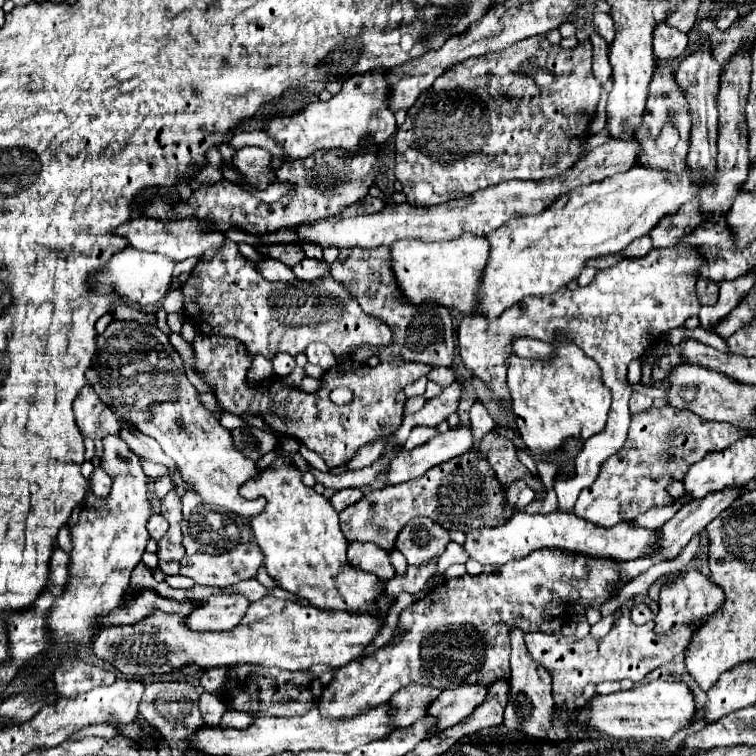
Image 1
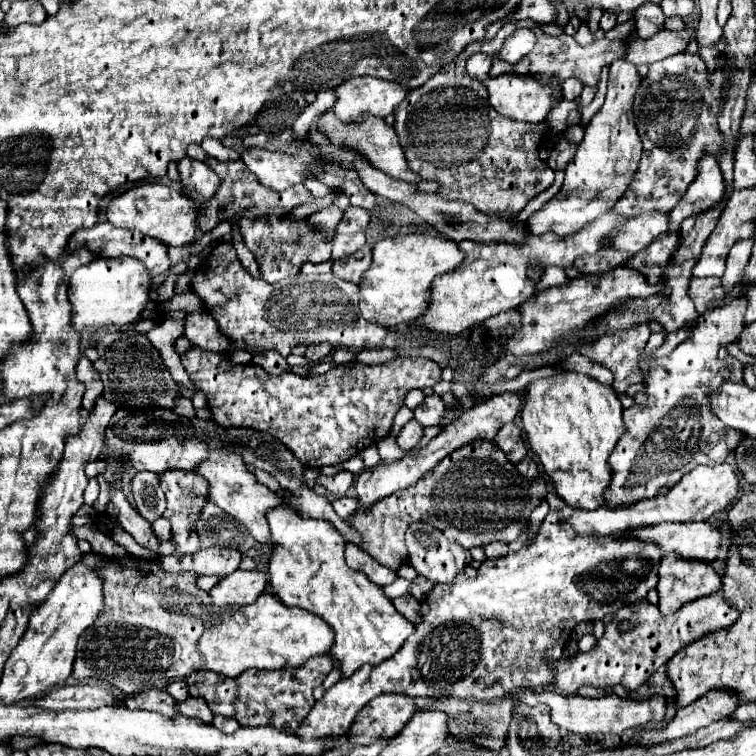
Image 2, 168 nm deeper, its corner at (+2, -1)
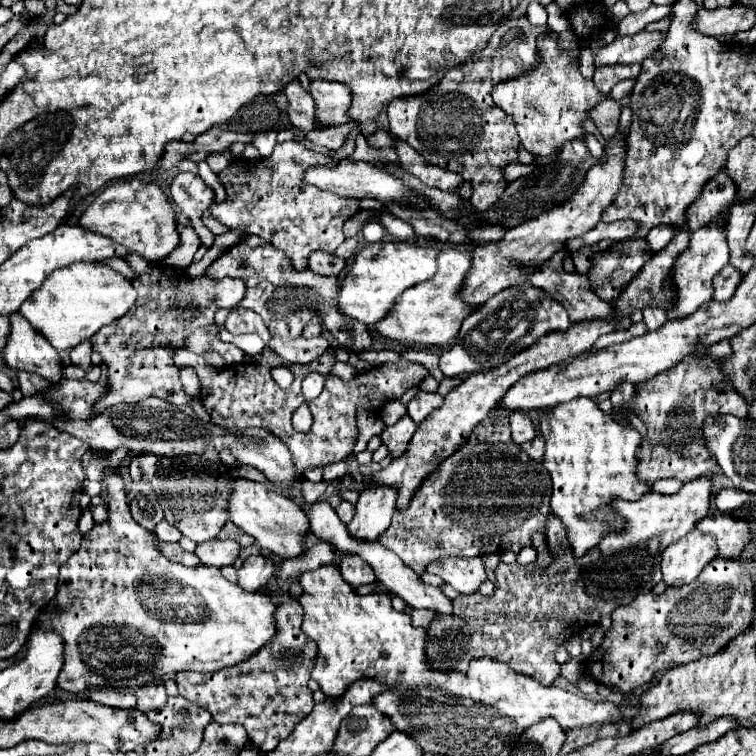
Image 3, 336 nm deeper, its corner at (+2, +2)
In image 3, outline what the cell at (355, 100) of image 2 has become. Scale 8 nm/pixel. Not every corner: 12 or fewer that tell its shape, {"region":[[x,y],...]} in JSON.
{"region":[[314,79],[310,95],[320,123],[348,123],[352,93],[344,83]]}

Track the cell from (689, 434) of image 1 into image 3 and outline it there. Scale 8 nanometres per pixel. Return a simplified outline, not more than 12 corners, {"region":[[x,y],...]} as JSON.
{"region":[[706,351],[636,383],[638,479],[718,473],[708,417],[748,405]]}

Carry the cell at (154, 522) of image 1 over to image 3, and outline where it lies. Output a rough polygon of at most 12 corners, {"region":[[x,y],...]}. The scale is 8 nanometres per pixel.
{"region":[[168,521],[158,523],[154,533],[162,541],[178,541],[182,537]]}

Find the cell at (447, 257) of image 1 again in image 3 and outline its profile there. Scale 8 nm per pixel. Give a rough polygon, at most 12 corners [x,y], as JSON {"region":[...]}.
{"region":[[366,243],[346,267],[342,313],[366,325],[436,273],[436,247]]}

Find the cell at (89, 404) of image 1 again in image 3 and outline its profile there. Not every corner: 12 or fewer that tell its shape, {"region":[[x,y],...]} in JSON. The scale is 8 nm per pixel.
{"region":[[84,341],[70,353],[71,364],[88,371],[92,366],[90,343]]}

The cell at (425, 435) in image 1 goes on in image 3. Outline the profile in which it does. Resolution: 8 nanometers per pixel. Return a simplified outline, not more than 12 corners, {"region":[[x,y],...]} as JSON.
{"region":[[404,415],[382,431],[392,455],[400,457],[416,431],[416,423]]}

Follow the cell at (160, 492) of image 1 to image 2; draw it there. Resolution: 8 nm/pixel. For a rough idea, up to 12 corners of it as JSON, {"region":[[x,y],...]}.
{"region":[[136,472],[132,496],[142,518],[162,518],[166,498],[156,472]]}

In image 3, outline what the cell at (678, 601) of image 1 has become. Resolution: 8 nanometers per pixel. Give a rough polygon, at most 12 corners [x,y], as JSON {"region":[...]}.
{"region":[[698,531],[664,549],[664,579],[692,583],[716,555]]}

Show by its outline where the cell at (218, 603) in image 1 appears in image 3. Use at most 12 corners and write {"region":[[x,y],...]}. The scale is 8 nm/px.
{"region":[[252,555],[238,569],[238,585],[250,593],[268,585],[274,563]]}

